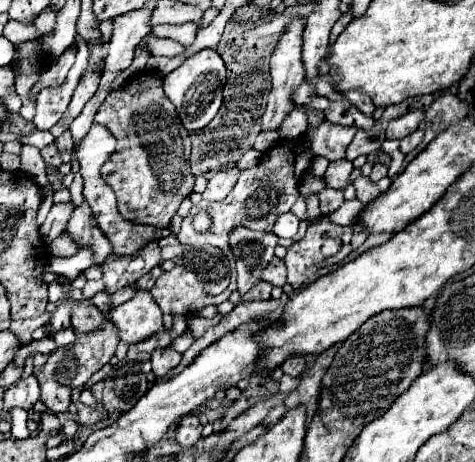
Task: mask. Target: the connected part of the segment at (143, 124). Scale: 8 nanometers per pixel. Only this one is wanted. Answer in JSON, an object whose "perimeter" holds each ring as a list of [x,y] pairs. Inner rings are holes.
{"perimeter":[[[141,70],[125,86],[113,90],[95,114],[95,122],[103,124],[113,132],[113,136],[117,136],[117,152],[113,152],[113,156],[103,164],[101,174],[117,194],[119,214],[139,224],[153,224],[155,228],[169,226],[179,204],[193,188],[193,174],[189,168],[189,152],[191,152],[189,132],[183,128],[173,102],[165,96],[161,82],[163,80],[157,72]]]}

